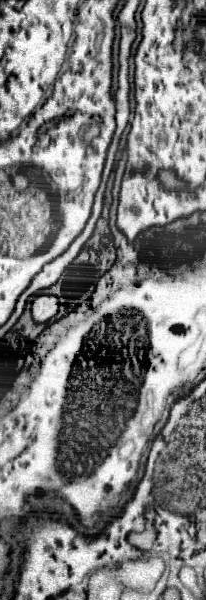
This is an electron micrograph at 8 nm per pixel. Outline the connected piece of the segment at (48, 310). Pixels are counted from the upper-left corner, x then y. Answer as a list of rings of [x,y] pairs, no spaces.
[[[38,295],[32,301],[32,319],[34,323],[46,323],[58,313],[58,299],[52,295]]]

